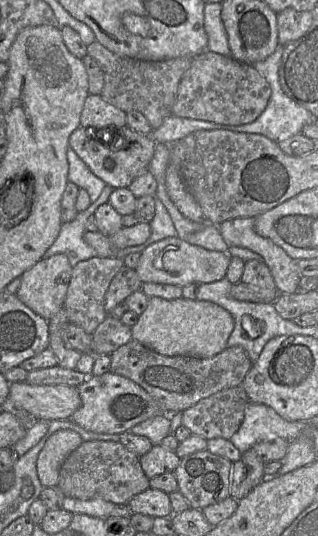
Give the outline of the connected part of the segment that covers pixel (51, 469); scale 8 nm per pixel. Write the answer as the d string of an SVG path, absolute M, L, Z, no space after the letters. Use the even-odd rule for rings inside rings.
M59 430L46 441L37 459L37 474L43 487L58 485L61 466L83 439L71 430Z

